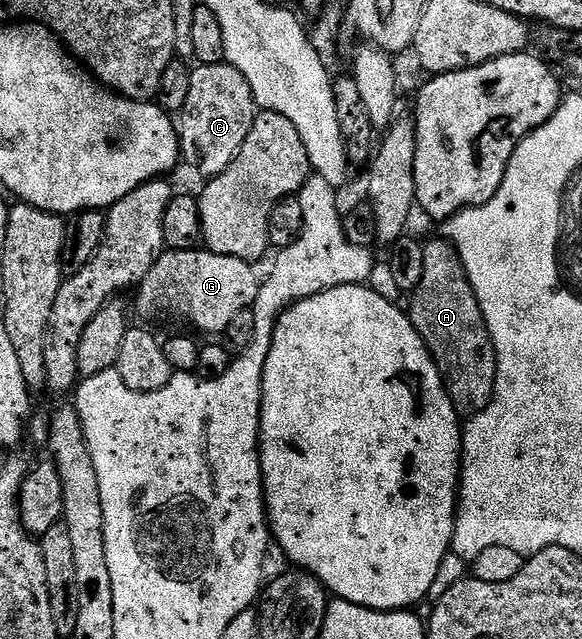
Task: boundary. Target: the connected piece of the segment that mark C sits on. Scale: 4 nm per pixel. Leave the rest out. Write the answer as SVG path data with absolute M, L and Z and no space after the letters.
M226 62L194 66L191 89L188 90L186 104L179 112L182 156L190 159L205 177L223 173L223 169L235 161L243 141L247 141L247 133L251 133L251 125L258 113L251 85L239 69Z

